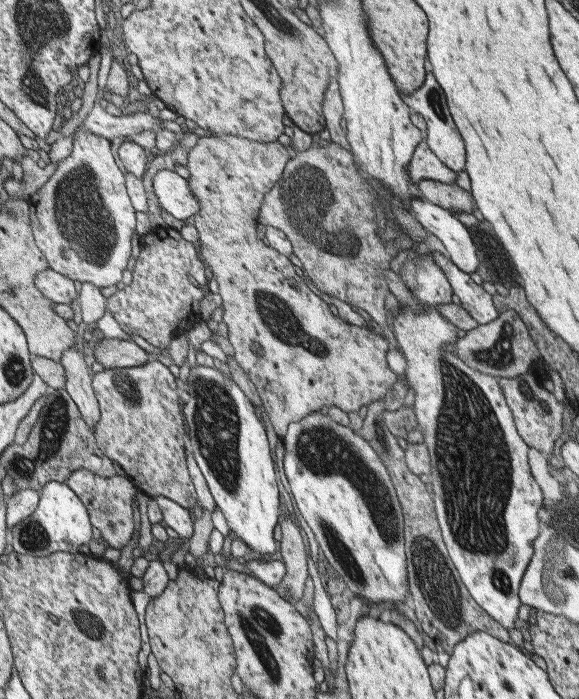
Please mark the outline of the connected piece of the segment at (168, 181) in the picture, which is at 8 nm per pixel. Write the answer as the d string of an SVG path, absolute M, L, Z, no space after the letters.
M160 170L154 178L154 190L161 208L173 218L197 216L198 201L189 190L188 181L174 171Z

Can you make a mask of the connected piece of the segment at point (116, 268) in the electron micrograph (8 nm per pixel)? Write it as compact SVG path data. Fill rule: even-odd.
M79 129L73 136L72 153L58 163L55 174L49 182L39 190L39 193L30 196L28 205L33 206L33 232L40 242L41 250L50 262L50 268L72 278L80 283L90 282L95 286L107 288L107 286L121 287L126 282L127 268L133 257L133 234L137 228L137 209L131 202L126 183L126 172L121 164L115 160L115 153L108 138L99 136L87 129ZM63 184L85 184L85 186L97 186L99 188L99 218L101 218L101 234L107 248L111 248L111 258L105 262L89 262L83 260L77 250L73 250L73 244L67 240L62 231L62 224L57 214L57 203L61 186Z

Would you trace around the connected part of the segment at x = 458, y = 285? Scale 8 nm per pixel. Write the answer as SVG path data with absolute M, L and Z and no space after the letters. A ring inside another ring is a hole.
M432 252L433 262L444 271L445 278L453 287L453 294L459 298L459 304L463 307L477 324L487 324L498 317L492 296L481 285L469 279L469 273L459 270L449 258L440 253Z

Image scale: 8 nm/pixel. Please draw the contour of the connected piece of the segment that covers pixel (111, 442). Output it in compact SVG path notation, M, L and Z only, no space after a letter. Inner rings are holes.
M149 361L143 366L121 368L116 370L107 368L93 377L93 390L97 394L101 408L101 420L96 426L96 439L102 452L112 459L128 474L133 484L150 497L164 496L183 508L195 506L195 489L190 479L185 458L183 458L183 418L177 398L177 384L173 374L159 361Z

